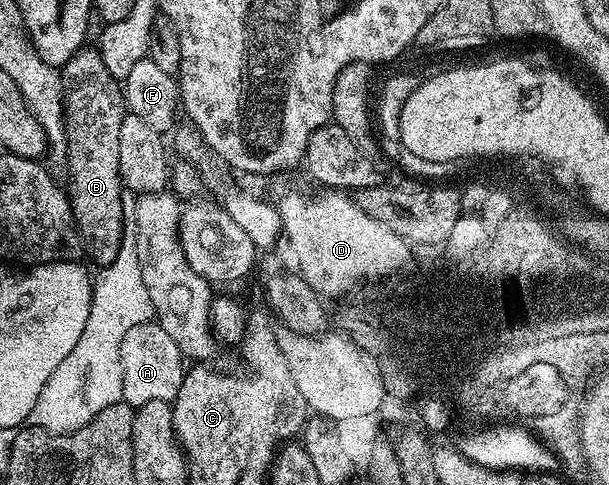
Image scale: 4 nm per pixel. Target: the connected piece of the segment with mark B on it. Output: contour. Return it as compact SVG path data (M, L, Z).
M84 46L80 48L73 58L63 65L60 71L60 80L63 84L64 111L67 127L67 172L69 174L69 186L67 193L71 202L75 225L82 238L84 255L96 263L98 267L108 265L117 258L123 233L126 231L125 219L127 213L123 208L123 193L125 186L120 178L120 159L118 147L120 146L121 122L127 115L124 96L120 85L113 80L109 70L102 62L96 47Z

